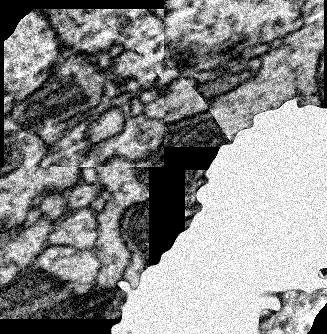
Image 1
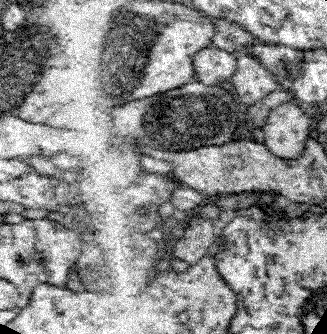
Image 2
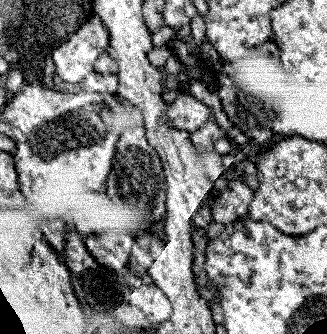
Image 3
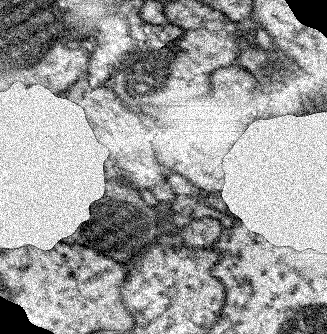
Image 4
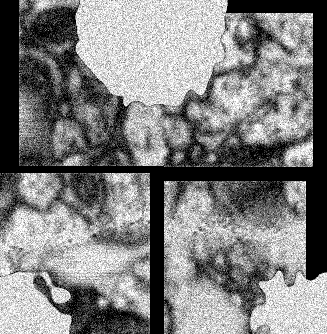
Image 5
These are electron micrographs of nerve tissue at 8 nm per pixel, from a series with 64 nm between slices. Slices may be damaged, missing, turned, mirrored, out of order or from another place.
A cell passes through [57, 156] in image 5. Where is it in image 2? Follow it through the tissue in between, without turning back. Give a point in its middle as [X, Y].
[252, 83]

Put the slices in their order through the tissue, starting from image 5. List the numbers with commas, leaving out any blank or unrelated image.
5, 4, 3, 2, 1

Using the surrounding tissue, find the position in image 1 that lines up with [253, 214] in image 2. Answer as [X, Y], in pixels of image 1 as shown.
[224, 69]

